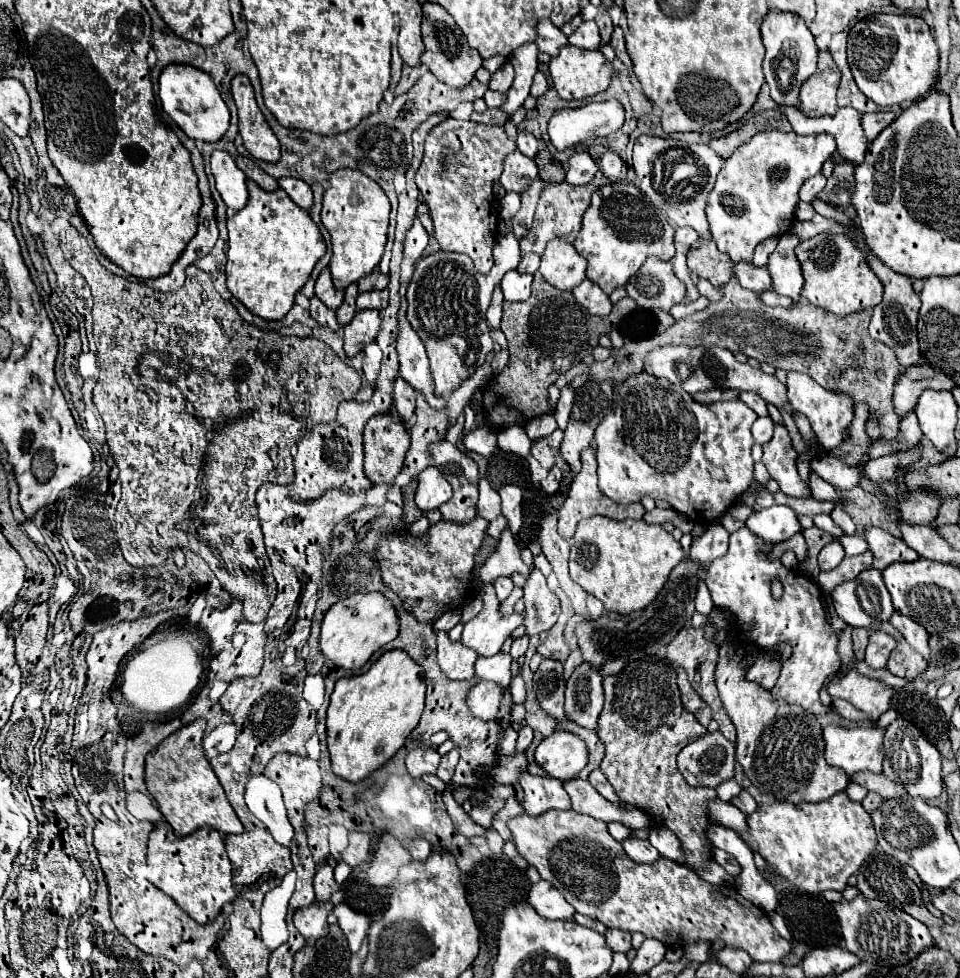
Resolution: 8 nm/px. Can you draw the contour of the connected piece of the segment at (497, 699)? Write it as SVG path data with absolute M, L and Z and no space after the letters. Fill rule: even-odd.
M479 680L469 692L467 692L467 706L473 712L473 716L485 720L485 722L499 722L497 714L503 700L503 688L495 682Z

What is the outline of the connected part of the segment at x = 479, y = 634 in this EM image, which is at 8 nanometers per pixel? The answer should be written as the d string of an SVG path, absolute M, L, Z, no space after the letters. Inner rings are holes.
M491 582L483 584L481 598L485 602L485 608L465 624L461 642L473 648L479 656L493 656L501 650L507 636L521 626L521 614L501 616L497 612L499 600Z

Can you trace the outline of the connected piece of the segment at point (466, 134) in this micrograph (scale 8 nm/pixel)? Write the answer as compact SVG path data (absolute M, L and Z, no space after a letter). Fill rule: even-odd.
M447 118L437 124L427 140L421 166L415 174L435 224L435 238L441 250L467 254L475 270L485 274L493 266L493 244L497 232L497 206L493 184L503 172L503 158L515 150L503 126L485 126L471 120Z

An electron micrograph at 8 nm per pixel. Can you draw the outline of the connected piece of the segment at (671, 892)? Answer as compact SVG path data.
M549 810L541 816L519 814L507 822L517 844L517 852L539 870L541 878L553 884L565 900L583 916L603 922L607 928L619 928L627 932L641 932L645 938L655 938L667 948L681 948L689 942L715 942L721 940L729 948L745 950L755 962L781 962L789 952L791 944L783 940L771 926L769 916L745 900L741 894L733 896L733 888L715 886L705 882L695 872L683 868L681 864L659 856L653 864L633 862L621 848L617 840L607 832L607 824L593 820L589 816L579 816L573 810Z

